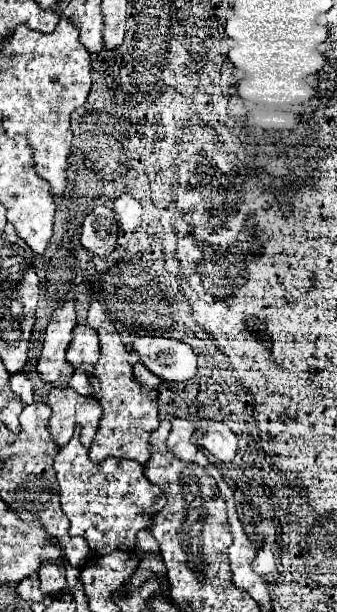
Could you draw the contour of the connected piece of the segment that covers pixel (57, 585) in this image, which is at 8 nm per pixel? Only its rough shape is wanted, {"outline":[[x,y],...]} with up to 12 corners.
{"outline":[[41,565],[37,577],[45,593],[65,589],[63,565]]}

